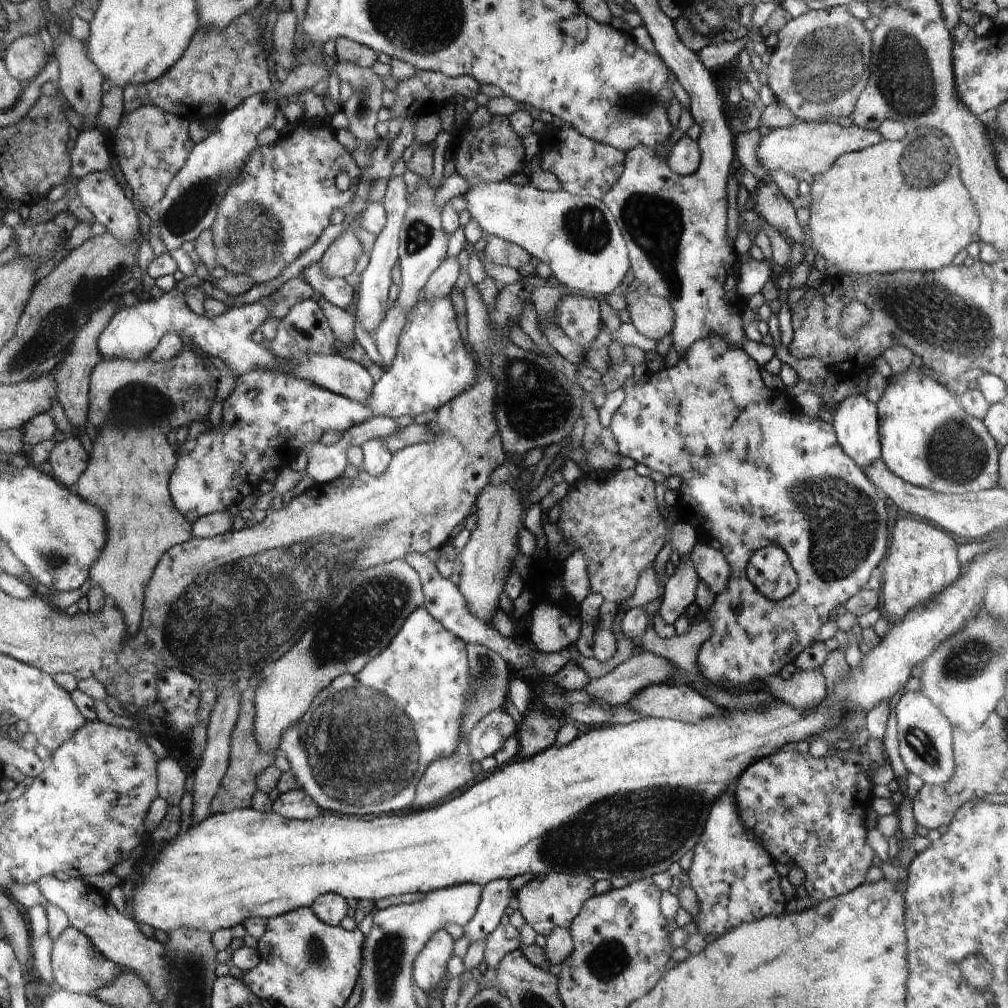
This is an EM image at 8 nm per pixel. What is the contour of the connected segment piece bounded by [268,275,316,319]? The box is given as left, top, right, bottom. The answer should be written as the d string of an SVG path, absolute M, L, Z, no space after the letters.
M301 275L284 282L278 290L270 295L272 300L272 306L270 306L270 318L284 318L290 308L297 304L300 300L311 299L315 295L314 288L310 287L310 284L306 282Z

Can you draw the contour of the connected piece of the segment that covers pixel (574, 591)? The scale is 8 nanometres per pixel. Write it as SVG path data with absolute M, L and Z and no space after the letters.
M575 550L563 563L562 584L570 601L578 606L589 596L587 566L582 551Z

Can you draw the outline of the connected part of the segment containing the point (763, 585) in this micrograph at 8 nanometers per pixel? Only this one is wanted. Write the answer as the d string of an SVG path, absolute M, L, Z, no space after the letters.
M776 542L757 550L750 557L746 574L768 600L785 600L786 596L797 591L800 583L790 556Z

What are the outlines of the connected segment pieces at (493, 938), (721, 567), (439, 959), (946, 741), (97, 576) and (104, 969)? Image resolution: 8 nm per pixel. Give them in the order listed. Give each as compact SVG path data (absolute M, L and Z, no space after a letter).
M504 920L493 932L486 936L482 968L497 971L505 957L521 947L520 930Z
M699 545L697 549L697 574L702 582L716 595L729 585L729 562L725 554L708 545Z
M444 929L433 936L428 946L417 957L414 980L427 995L432 994L430 990L436 988L438 982L442 982L442 976L446 974L446 962L452 956L452 950L454 940Z
M906 692L894 705L898 741L900 741L900 758L908 773L918 776L923 784L942 786L953 779L954 758L952 758L952 727L942 712L924 697L922 692Z
M110 426L110 428L104 428L98 434L98 440L93 443L90 472L82 476L78 493L82 494L86 500L104 508L108 524L110 524L110 536L102 558L94 564L90 582L92 582L92 588L104 590L104 594L109 598L108 604L114 604L124 612L130 636L133 637L141 631L146 610L144 600L158 566L172 548L190 542L194 538L194 522L180 512L174 504L174 498L170 492L170 478L172 478L172 472L176 470L178 454L174 446L170 444L168 436L158 426L150 426L150 428L132 426L128 430Z
M75 927L68 928L56 940L53 958L58 984L62 989L76 993L98 995L101 990L116 983L125 971L101 952L84 932Z

